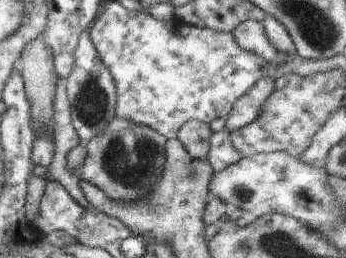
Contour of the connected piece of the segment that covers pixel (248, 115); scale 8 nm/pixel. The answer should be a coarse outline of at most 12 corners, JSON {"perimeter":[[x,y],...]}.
{"perimeter":[[262,76],[226,118],[230,134],[251,124],[275,88]]}

